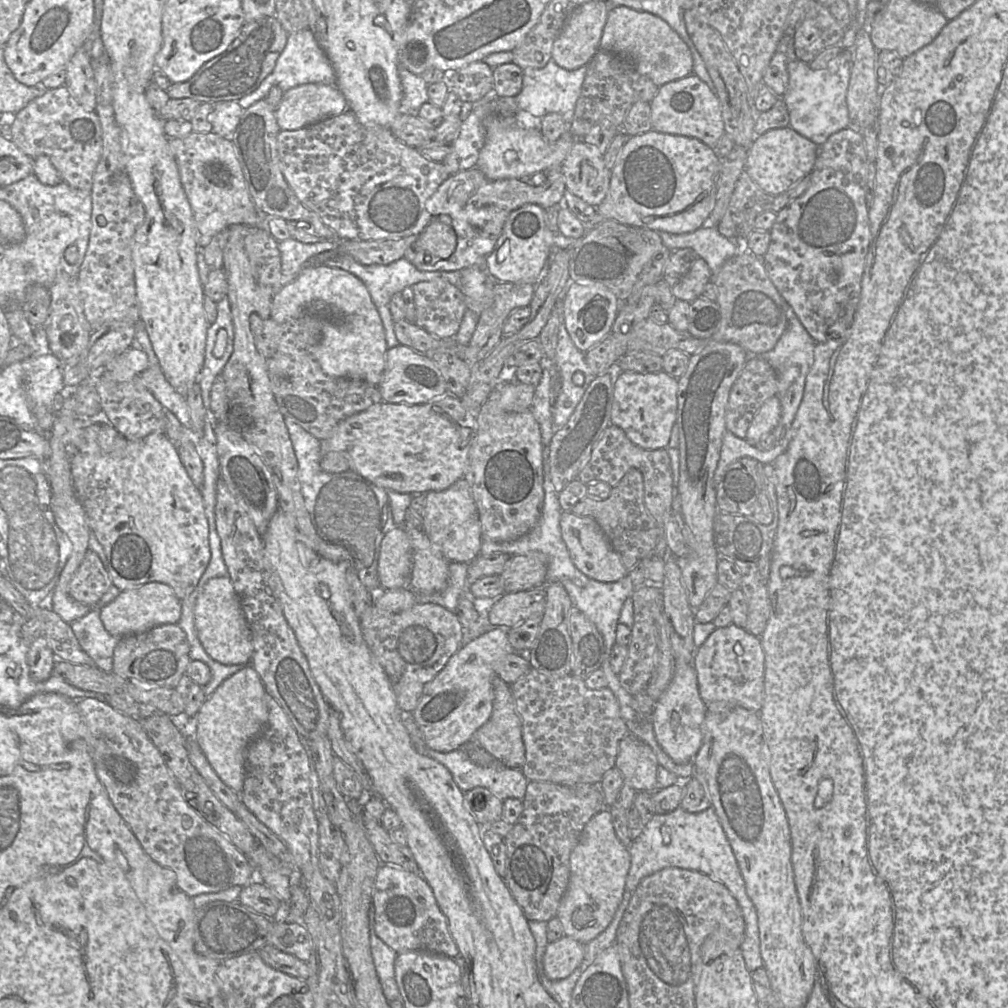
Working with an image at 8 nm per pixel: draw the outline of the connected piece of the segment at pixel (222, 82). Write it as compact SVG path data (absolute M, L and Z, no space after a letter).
M275 16L245 23L239 35L220 55L203 64L186 82L172 83L166 90L170 99L191 98L200 103L237 101L255 91L273 71L288 40L288 33Z

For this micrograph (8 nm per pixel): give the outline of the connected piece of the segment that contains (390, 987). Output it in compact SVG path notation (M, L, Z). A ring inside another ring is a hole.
M372 902L369 910L369 932L371 954L383 993L389 1003L401 1001L400 991L395 979L395 960L398 954L376 934L375 908Z

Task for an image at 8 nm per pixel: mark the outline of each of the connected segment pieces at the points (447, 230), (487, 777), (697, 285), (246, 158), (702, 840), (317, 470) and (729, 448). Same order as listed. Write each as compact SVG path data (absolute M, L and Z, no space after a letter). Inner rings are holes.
M432 219L419 234L415 251L425 250L430 254L447 259L455 251L457 236L453 227L438 219Z
M401 710L401 721L410 734L412 745L415 750L419 754L430 757L445 766L463 793L466 793L477 787L483 787L488 789L501 801L505 801L509 798L516 798L523 801L529 780L524 776L521 770L507 768L502 764L491 766L477 765L469 759L463 748L447 753L432 750L426 746L422 734L414 720L413 712Z
M702 258L695 260L689 272L673 287L672 293L678 300L692 302L701 297L704 286L712 281L714 274Z
M265 99L258 100L241 115L239 123L231 137L236 157L240 163L250 197L257 210L264 218L279 217L286 221L305 221L313 227L319 237L339 242L336 233L326 226L320 217L305 207L296 197L279 168L277 136L280 128L277 123L276 111Z
M678 807L667 814L654 814L641 835L632 841L628 852L630 868L621 902L608 927L584 946L584 959L581 966L590 965L603 950L616 942L620 921L629 904L632 892L641 880L663 869L674 867L706 874L711 879L721 882L728 889L736 900L744 919L745 936L740 949L746 968L750 973L762 968L757 912L747 894L734 852L714 808L710 807L699 813L689 813Z
M284 417L293 449L298 461L298 479L301 486L306 508L317 535L324 543L342 546L349 553L360 581L372 592L385 590L381 588L378 577L378 559L381 542L387 532L396 527L394 522L388 492L377 486L355 471L349 469L341 473L328 473L321 469L322 442L308 433L291 419Z
M727 430L723 437L720 459L714 475L715 487L723 478L727 467L740 458L754 458L763 464L773 464L778 457L779 455L774 454L774 451L763 451Z

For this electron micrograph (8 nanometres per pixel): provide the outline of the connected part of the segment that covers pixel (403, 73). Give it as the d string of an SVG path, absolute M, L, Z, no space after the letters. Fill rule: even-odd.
M400 63L398 73L403 91L400 113L416 114L421 105L429 101L428 85L420 75L413 74Z

